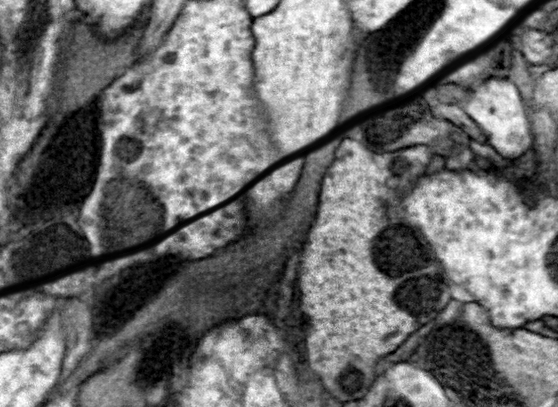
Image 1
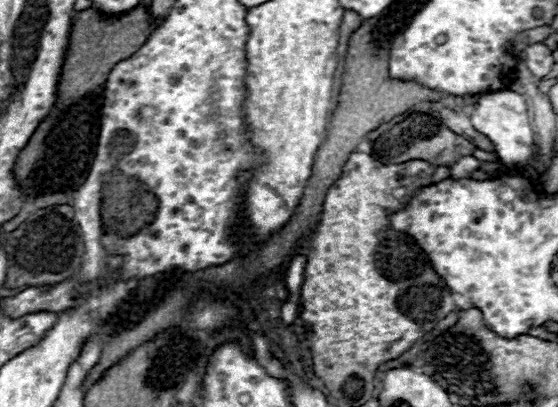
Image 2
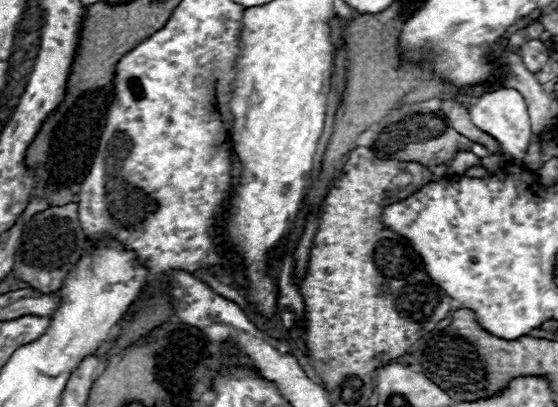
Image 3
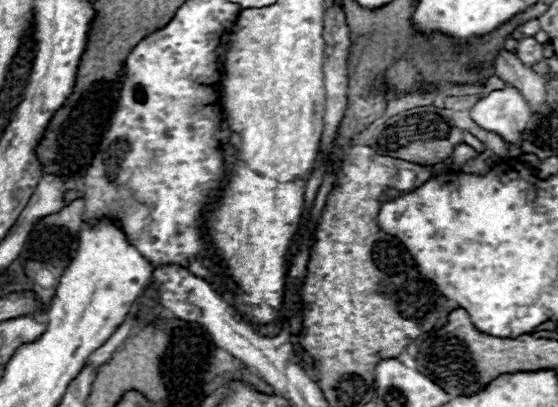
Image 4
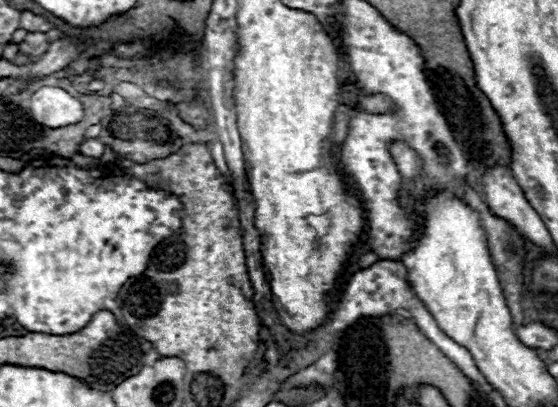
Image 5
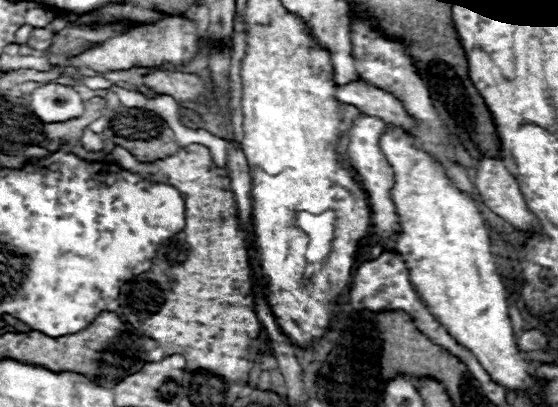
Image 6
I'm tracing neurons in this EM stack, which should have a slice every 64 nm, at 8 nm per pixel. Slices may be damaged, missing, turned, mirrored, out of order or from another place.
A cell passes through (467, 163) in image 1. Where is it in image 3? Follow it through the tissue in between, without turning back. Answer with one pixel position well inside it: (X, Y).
(464, 160)

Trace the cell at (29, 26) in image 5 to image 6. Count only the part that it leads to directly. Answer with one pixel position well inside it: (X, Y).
(36, 18)

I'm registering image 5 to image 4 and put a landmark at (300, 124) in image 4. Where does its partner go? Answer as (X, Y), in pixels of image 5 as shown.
(257, 124)

